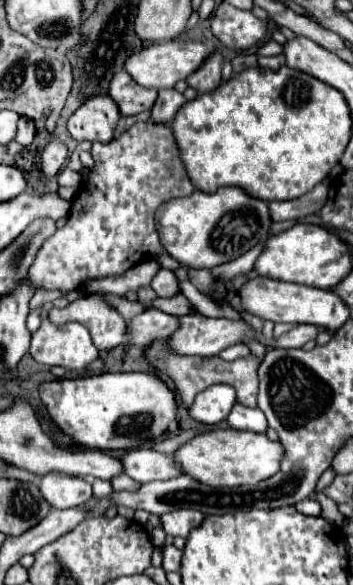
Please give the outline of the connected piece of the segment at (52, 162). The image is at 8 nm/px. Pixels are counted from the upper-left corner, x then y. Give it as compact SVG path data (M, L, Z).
M53 140L47 144L47 148L43 150L41 158L43 158L43 170L47 176L55 176L63 166L65 166L65 160L67 160L69 152L67 152L67 146L59 140Z

